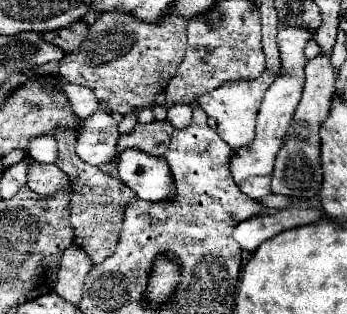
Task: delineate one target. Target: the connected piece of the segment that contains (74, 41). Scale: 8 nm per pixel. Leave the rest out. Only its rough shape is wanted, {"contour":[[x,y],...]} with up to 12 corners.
{"contour":[[77,21],[71,27],[43,33],[47,43],[63,53],[77,51],[89,25]]}

